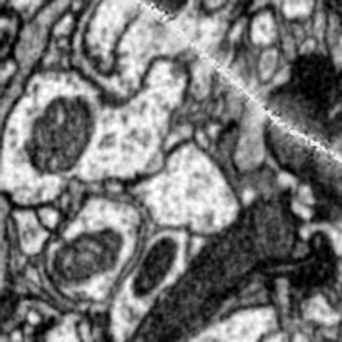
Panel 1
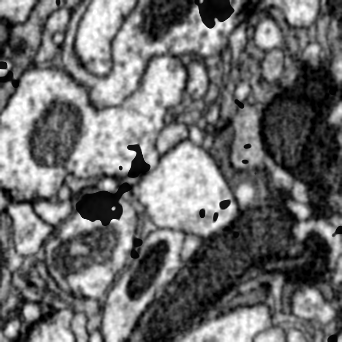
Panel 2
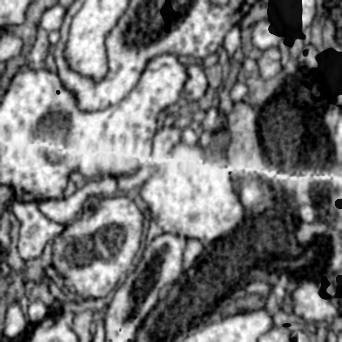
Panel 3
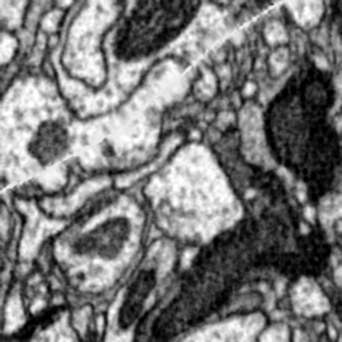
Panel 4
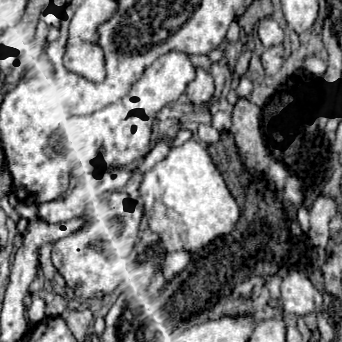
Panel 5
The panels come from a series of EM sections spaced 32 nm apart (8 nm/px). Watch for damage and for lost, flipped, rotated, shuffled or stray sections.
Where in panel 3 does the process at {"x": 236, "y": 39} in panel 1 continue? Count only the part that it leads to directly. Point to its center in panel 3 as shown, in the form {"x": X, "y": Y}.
{"x": 233, "y": 41}

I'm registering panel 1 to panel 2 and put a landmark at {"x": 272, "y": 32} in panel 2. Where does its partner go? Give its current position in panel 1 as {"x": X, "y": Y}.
{"x": 268, "y": 29}

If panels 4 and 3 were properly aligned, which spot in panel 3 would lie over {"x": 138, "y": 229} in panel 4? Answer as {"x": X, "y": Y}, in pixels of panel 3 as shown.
{"x": 138, "y": 232}

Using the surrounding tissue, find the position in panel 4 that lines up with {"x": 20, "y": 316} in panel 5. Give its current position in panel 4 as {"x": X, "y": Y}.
{"x": 22, "y": 309}

